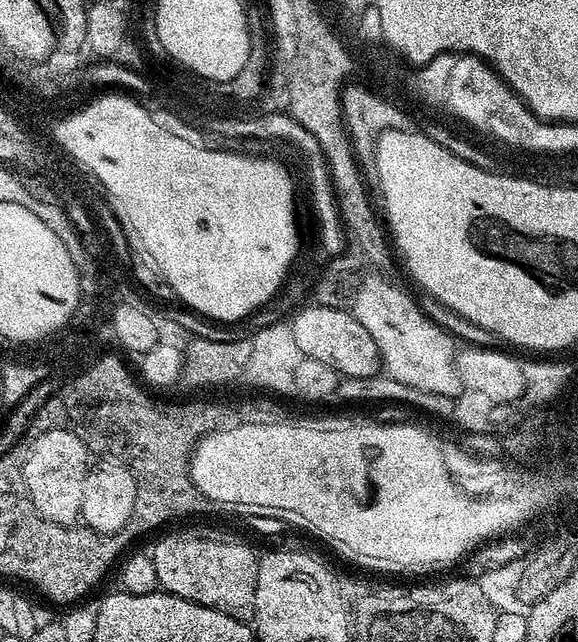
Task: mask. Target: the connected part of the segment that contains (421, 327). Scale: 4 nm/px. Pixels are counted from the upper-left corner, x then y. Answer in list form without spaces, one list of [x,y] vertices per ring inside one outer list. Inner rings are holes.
[[[391,279],[380,284],[380,288],[366,288],[360,284],[355,296],[356,301],[350,305],[350,311],[358,318],[358,322],[362,322],[362,326],[366,326],[366,331],[374,338],[380,351],[380,363],[386,375],[408,386],[417,387],[418,390],[429,391],[430,394],[452,396],[454,392],[452,383],[455,385],[458,380],[454,363],[458,348],[452,345],[451,338],[430,317],[424,316],[423,310]]]

